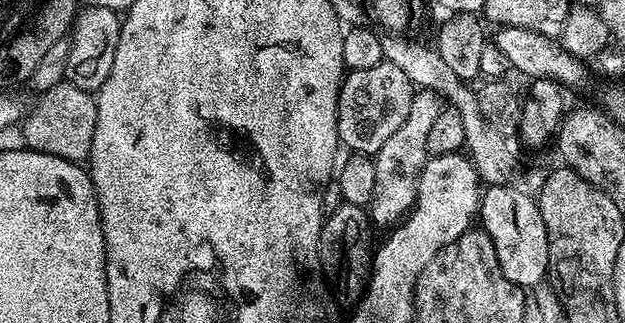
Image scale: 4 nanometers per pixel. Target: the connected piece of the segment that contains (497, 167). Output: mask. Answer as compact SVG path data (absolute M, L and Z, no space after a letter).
M386 34L382 36L382 54L384 60L395 66L400 66L411 80L415 89L429 90L438 93L449 107L460 110L460 118L464 118L464 136L469 158L478 172L479 179L485 185L513 185L518 174L518 164L509 146L507 137L496 132L483 118L480 112L477 91L470 89L467 83L456 75L446 63L435 47L428 48L424 44L417 44L414 40L405 40L402 34Z

